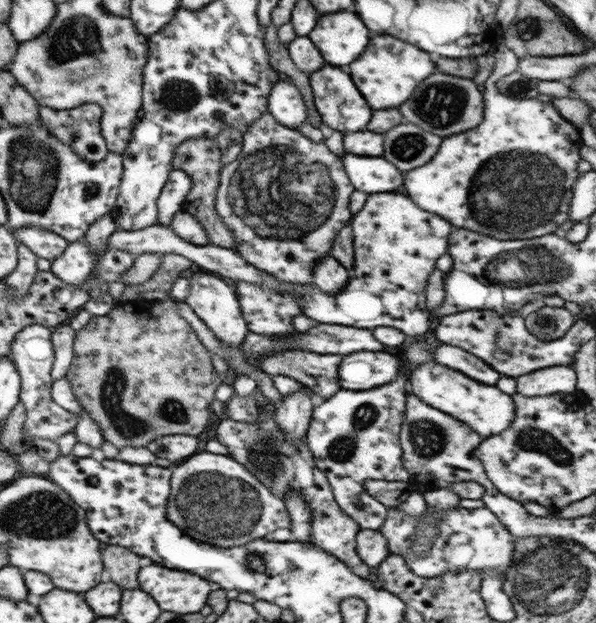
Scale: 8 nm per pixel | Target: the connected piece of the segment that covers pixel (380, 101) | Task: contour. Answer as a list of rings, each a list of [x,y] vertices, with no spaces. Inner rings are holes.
[[[379,35],[379,37],[371,37],[363,55],[355,63],[351,63],[347,69],[353,83],[367,99],[369,107],[389,109],[389,107],[399,107],[403,101],[407,101],[413,89],[425,77],[435,73],[435,63],[425,51],[419,51],[419,47],[413,47],[389,35]]]

